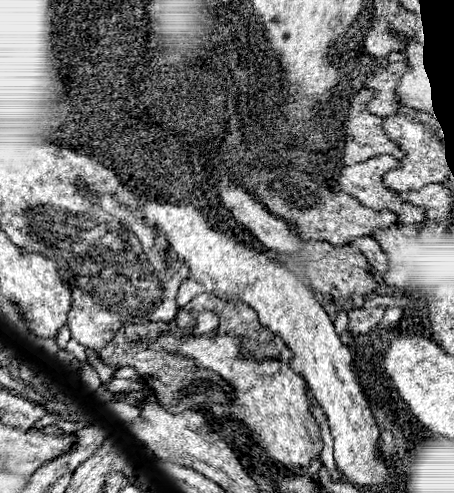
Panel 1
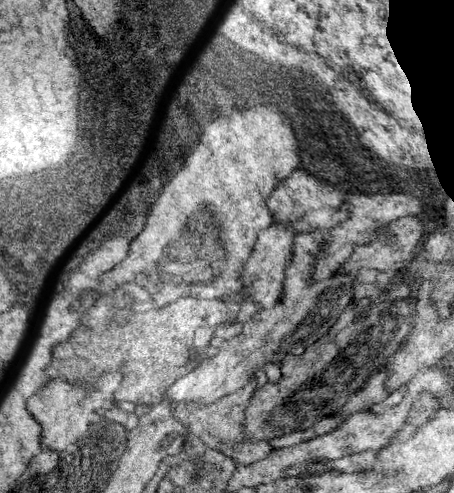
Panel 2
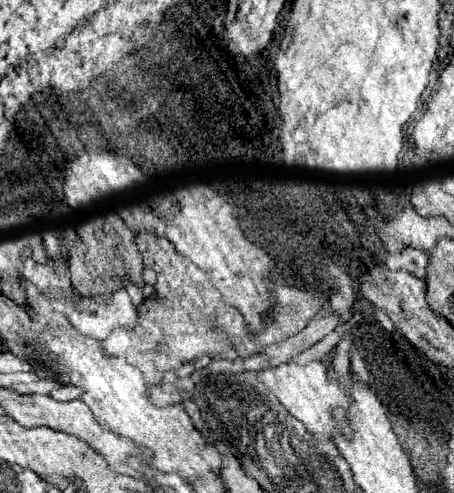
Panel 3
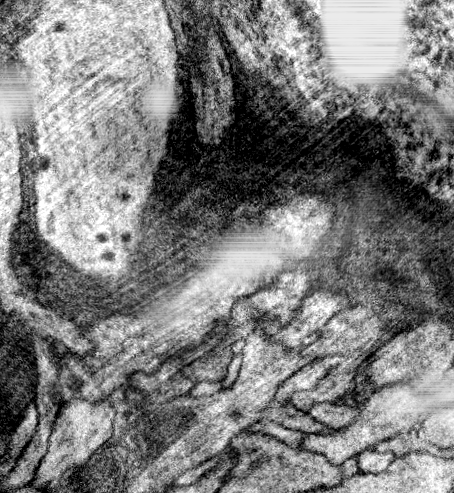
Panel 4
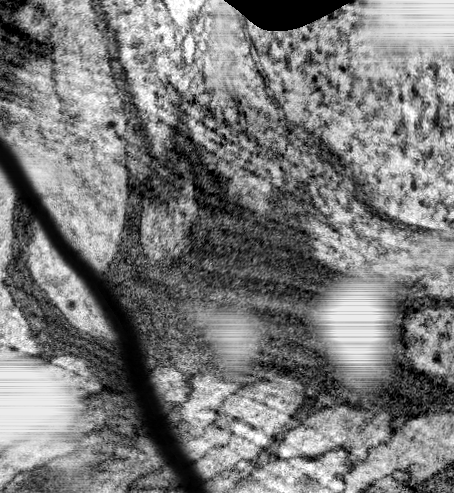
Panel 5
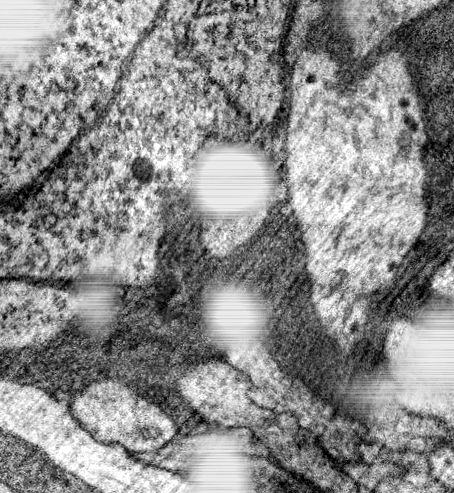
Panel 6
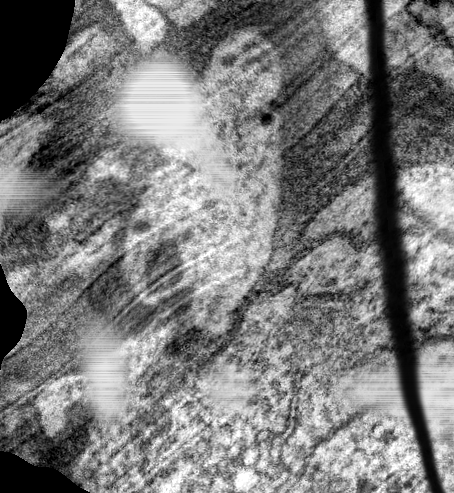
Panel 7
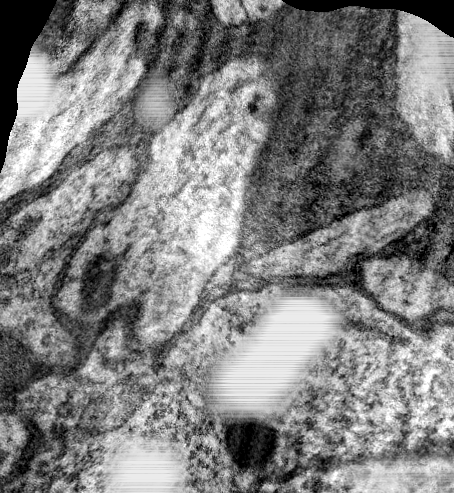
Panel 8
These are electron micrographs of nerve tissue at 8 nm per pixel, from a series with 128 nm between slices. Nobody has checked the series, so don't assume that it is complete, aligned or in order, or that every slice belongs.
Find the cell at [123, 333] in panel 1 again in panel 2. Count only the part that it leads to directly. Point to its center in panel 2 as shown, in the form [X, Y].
[153, 351]

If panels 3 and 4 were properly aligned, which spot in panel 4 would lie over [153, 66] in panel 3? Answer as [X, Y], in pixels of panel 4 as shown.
[278, 81]

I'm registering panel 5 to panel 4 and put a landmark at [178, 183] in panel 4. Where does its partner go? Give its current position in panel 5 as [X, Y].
[121, 242]

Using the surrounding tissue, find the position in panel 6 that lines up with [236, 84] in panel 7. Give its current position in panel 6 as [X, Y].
[347, 349]

